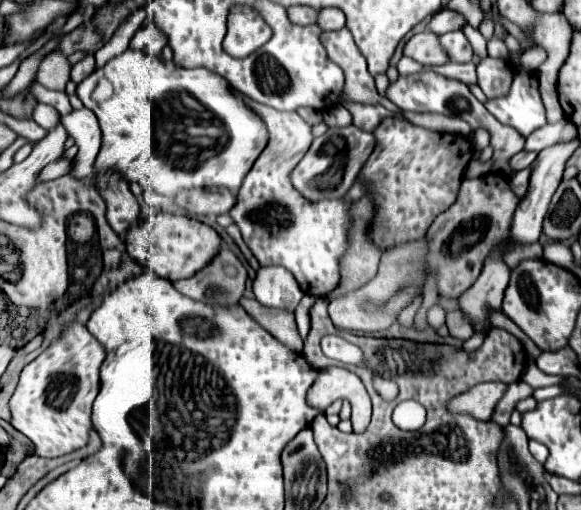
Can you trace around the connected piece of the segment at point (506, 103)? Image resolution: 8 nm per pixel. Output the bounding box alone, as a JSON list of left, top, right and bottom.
[485,70,547,136]

